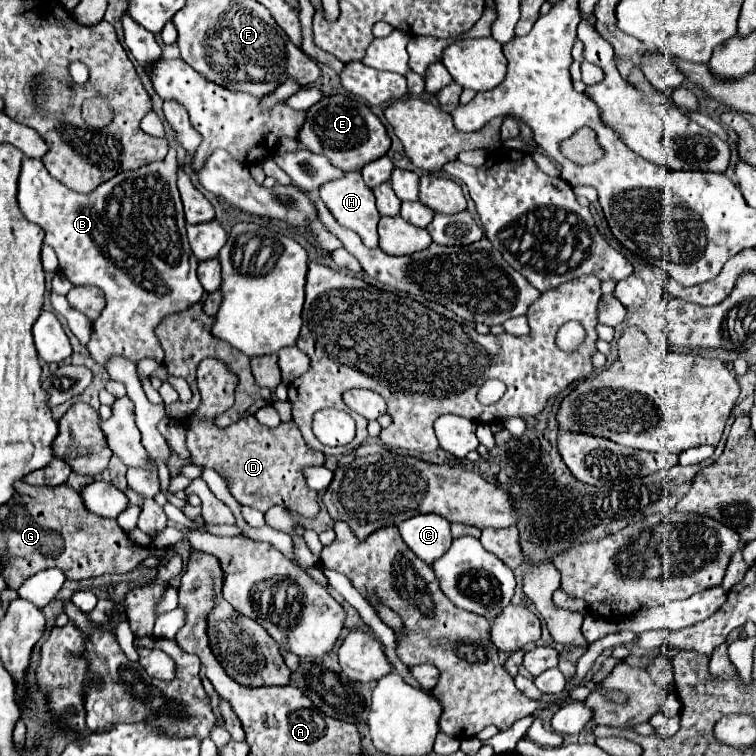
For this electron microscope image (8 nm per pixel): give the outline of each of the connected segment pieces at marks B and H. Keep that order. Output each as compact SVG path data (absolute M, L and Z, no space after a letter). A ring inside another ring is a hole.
M173 140L169 142L169 154L161 162L153 162L151 166L143 166L137 170L121 172L93 192L81 194L65 184L57 182L39 158L23 158L21 176L19 176L19 208L23 216L45 230L45 240L59 258L61 274L75 286L93 284L103 290L107 298L107 308L93 322L95 332L87 344L89 354L95 362L105 364L105 360L113 354L125 356L131 362L139 362L143 358L153 358L163 362L163 348L155 338L155 326L173 312L185 310L191 304L199 302L203 296L203 286L197 278L197 260L187 242L185 234L185 216L177 190L177 158ZM111 238L123 250L123 260L115 262L111 258ZM145 254L147 254L147 288L145 288Z
M359 170L345 172L341 178L321 184L319 186L319 196L323 198L323 202L327 204L327 208L331 210L331 214L335 216L335 220L341 226L357 232L361 236L361 240L363 240L365 246L369 246L369 248L375 248L377 246L377 242L379 242L379 234L377 234L379 212L375 208L375 196L373 196L371 188L365 186L363 176L361 176Z

